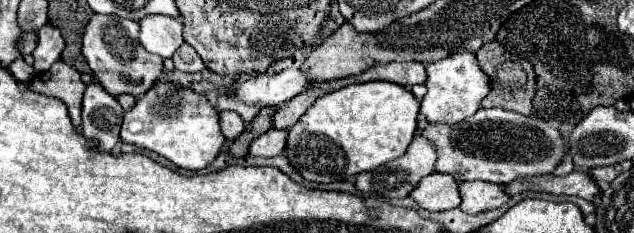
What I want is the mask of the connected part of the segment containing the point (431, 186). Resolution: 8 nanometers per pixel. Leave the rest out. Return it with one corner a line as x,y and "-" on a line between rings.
430,173
410,193
410,197
426,211
446,211
460,205
458,181
442,173

